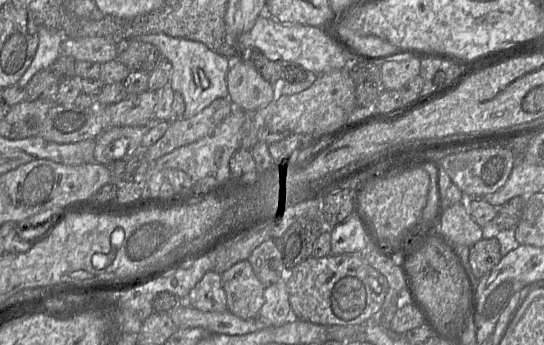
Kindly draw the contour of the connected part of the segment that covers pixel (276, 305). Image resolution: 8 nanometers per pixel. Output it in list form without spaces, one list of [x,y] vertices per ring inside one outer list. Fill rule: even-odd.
[[[285,279],[265,287],[264,299],[258,316],[264,325],[279,327],[294,318]]]

